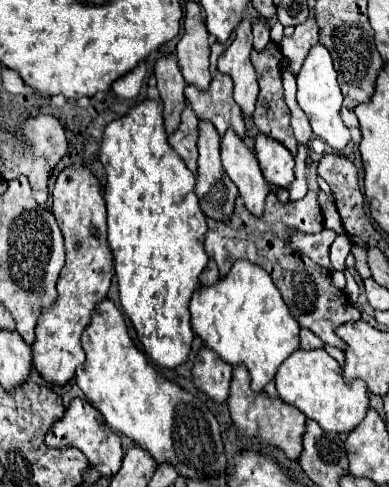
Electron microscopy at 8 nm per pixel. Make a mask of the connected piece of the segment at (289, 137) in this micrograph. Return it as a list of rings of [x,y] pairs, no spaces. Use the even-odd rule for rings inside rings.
[[[268,42],[268,46],[262,52],[252,52],[252,64],[256,68],[258,74],[258,84],[260,84],[260,94],[256,100],[256,110],[254,110],[254,124],[258,126],[258,130],[266,136],[272,136],[274,140],[278,140],[280,144],[284,144],[292,154],[296,154],[296,140],[292,134],[292,126],[290,126],[290,110],[284,102],[284,88],[282,88],[282,50],[276,42]]]

